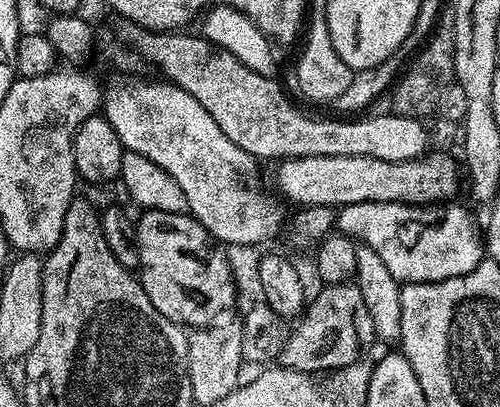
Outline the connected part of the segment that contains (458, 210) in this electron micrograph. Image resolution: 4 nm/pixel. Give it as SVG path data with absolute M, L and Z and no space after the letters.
M443 201L437 206L417 203L357 203L337 212L336 227L341 234L372 249L372 253L376 253L376 257L388 265L388 273L392 273L392 277L402 285L443 283L445 279L472 273L472 269L476 269L476 265L480 265L484 258L483 232L458 201Z

